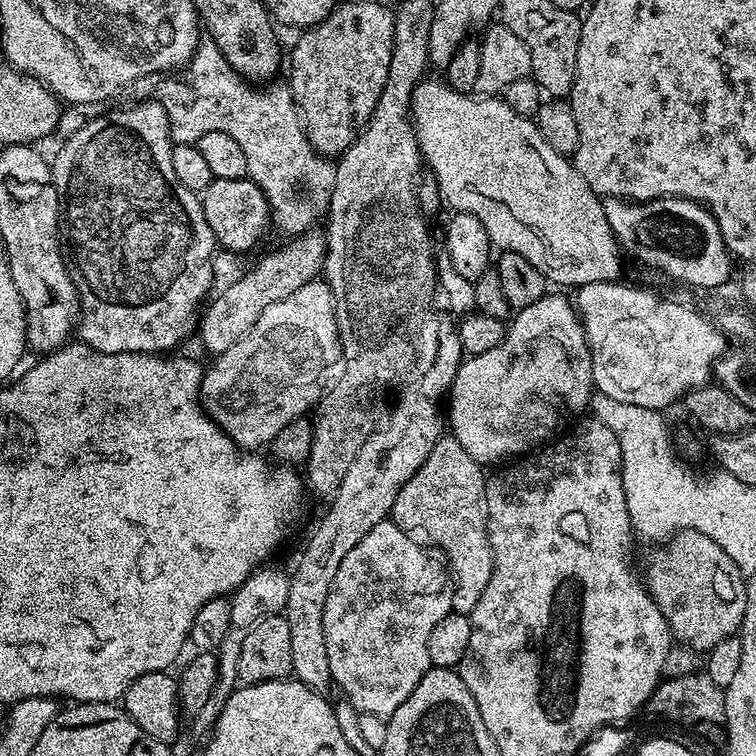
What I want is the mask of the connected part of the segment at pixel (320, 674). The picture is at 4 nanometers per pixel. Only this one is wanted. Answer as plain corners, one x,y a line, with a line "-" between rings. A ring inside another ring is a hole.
435,357
434,362
422,373
419,379
408,386
413,386
413,388
406,389
397,398
396,405
389,412
381,414
376,429
368,437
366,435
363,437
360,453
353,458
348,469
344,471
344,476
331,497
330,503
332,505
329,506
328,513
321,518
320,525
313,530
312,537
309,538
308,545
304,548
304,554
298,562
297,571
292,572
289,577
289,592
283,613
290,626
293,677
301,684
314,689
315,692
327,693
326,690
331,689
333,685
330,660
326,653
324,624
326,599
329,598
330,586
333,585
334,577
338,574
338,568
341,566
343,558
350,554
350,550
354,550
354,546
358,542
362,542
362,538
366,538
366,534
370,534
374,525
392,516
392,507
398,498
400,488
423,466
430,450
434,450
434,446
440,441
441,436
445,435
446,416
442,411
440,396
447,397
449,395
461,363
461,360
439,360

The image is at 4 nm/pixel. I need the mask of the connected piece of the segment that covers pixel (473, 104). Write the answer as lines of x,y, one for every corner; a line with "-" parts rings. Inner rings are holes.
431,78
425,79
414,90
410,116
414,121
416,143
419,145
420,155
423,163
432,167
430,176
431,179
435,180
436,187
440,190
441,201
445,205
449,204
449,209
452,212
474,214
474,218
478,218
478,222
482,222
482,226
486,226
486,234
497,249
513,252
514,254
522,254
522,258
526,258
526,262
530,262
536,267
544,275
545,281
551,283
553,280
556,284
581,286
588,283
619,281
621,279
620,255
622,255
622,249
619,240
612,233
612,220
605,201
597,196
594,190
590,190
586,178
582,178
582,174
578,174
575,163
569,157
550,150
546,138
542,138
540,129
536,127
529,117
522,114
514,114
514,110
510,110
510,106
504,103
503,99
477,98
472,94
456,93
454,89
448,87
447,83
440,82
440,84
437,84

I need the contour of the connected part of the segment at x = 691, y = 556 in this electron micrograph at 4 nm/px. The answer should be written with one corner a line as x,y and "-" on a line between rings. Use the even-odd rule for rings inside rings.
684,528
671,537
661,552
648,560
642,580
668,623
673,637
688,648
707,654
723,639
737,635
744,623
748,585
745,573
722,550
722,546
700,531

